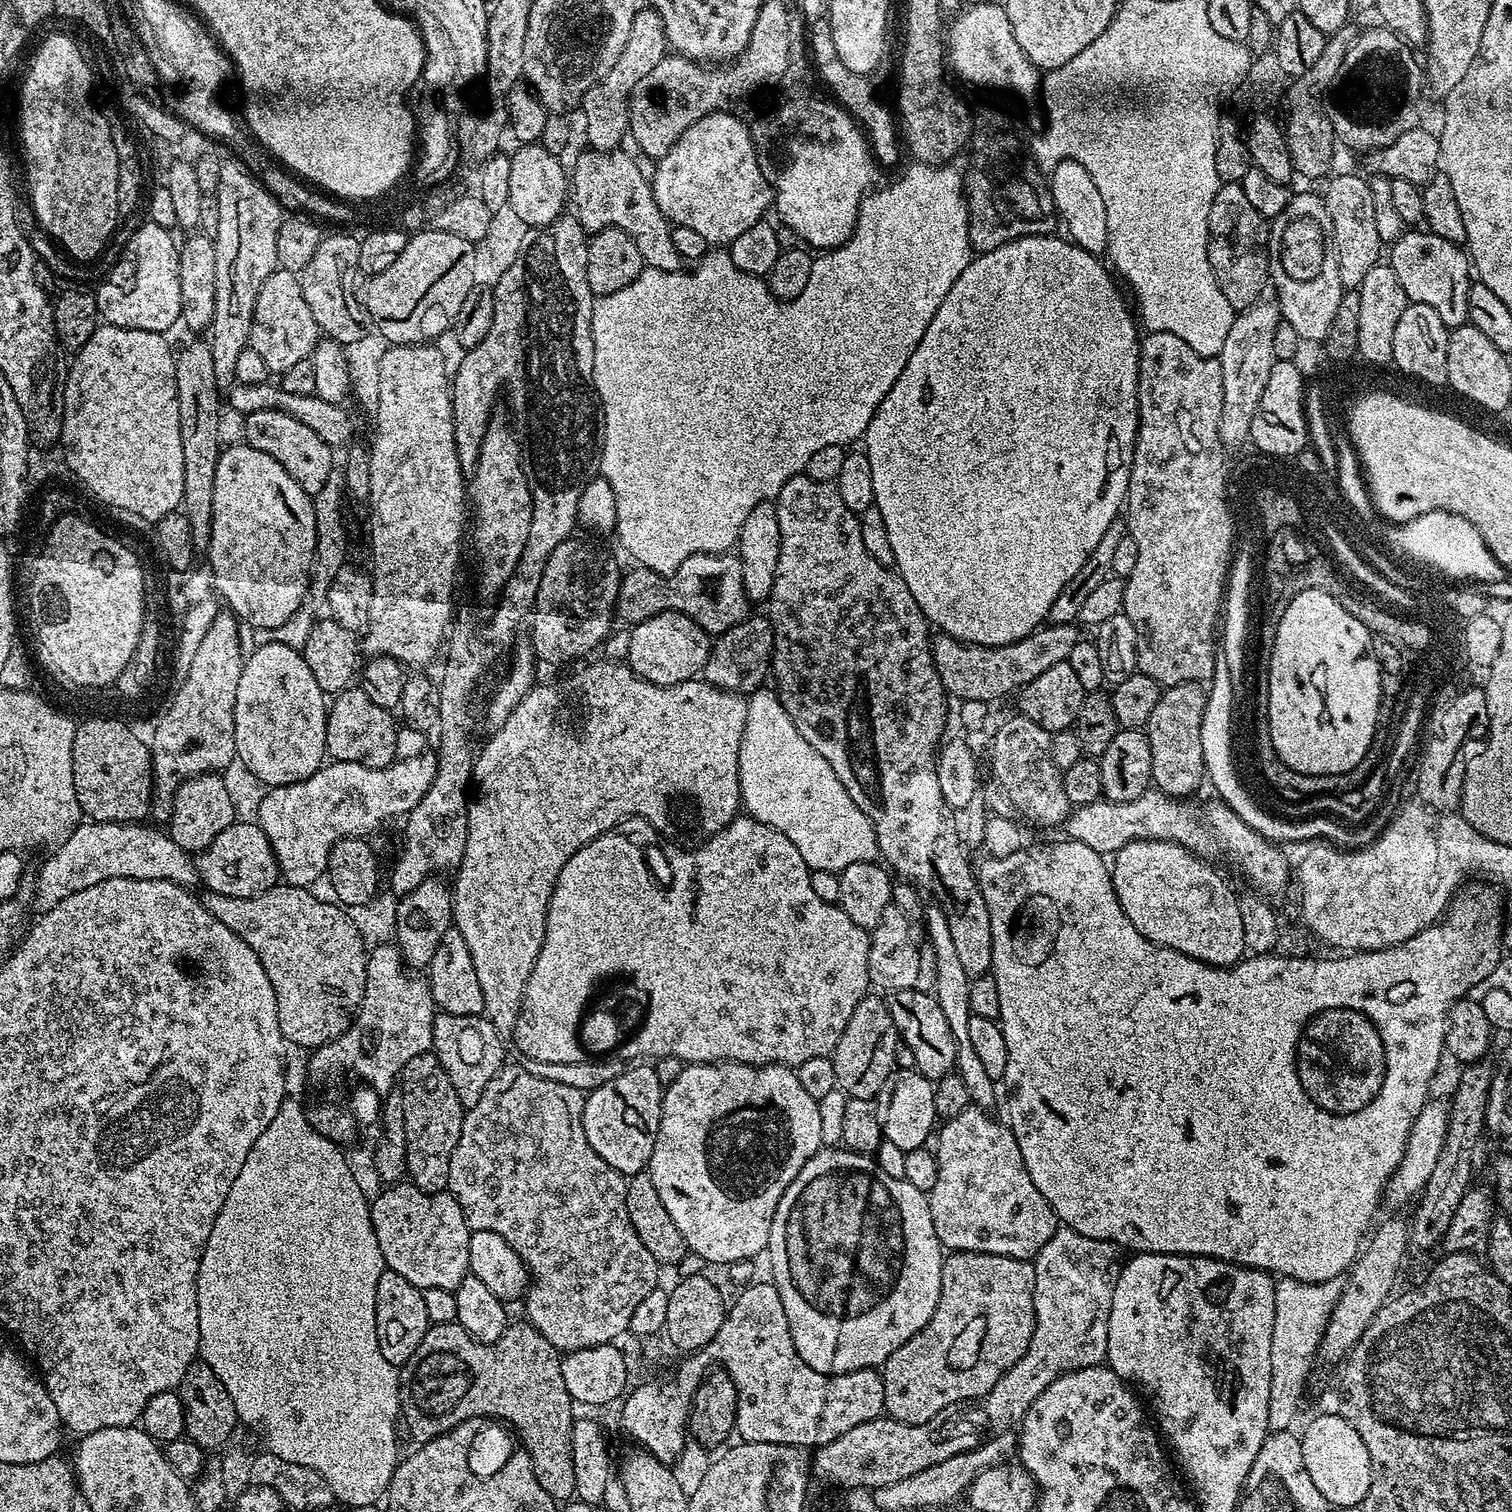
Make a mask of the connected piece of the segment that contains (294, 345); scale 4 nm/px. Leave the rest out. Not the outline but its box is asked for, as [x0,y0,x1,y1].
[250,267,320,374]

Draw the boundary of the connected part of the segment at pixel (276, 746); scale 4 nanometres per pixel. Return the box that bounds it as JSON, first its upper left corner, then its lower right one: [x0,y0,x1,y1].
[234,643,329,786]

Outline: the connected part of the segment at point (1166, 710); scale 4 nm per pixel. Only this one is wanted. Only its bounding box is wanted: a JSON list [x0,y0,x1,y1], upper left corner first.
[1146,682,1208,798]

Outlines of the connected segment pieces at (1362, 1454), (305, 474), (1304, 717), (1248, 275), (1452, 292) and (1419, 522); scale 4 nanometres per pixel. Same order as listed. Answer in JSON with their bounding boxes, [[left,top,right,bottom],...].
[[1300,1414,1372,1510],[244,409,334,497],[1268,590,1376,775],[1208,183,1269,310],[1388,230,1474,330],[1396,511,1507,584]]

